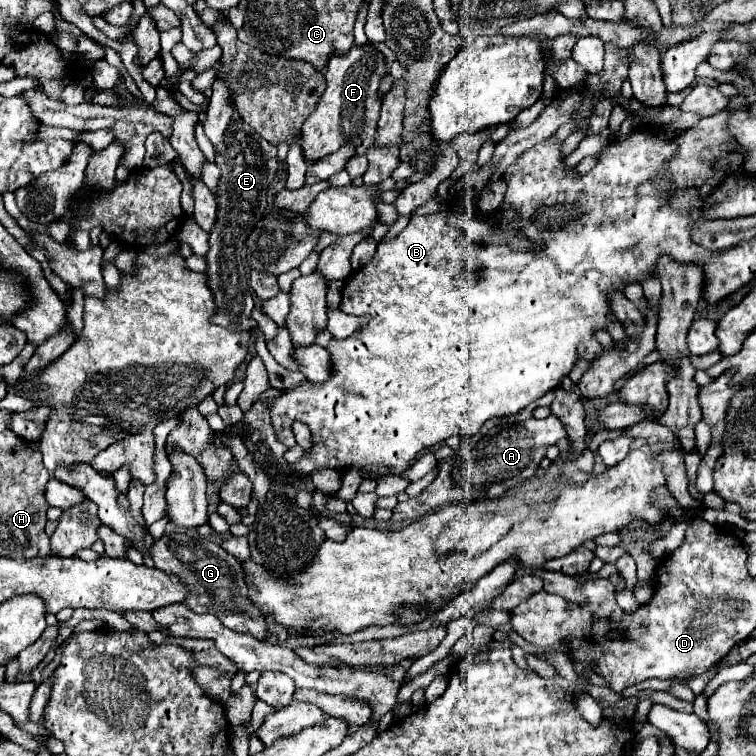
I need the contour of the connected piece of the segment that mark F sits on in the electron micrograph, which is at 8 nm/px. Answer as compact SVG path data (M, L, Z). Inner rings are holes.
M372 44L352 46L352 50L348 50L344 56L332 54L326 66L328 88L302 128L302 150L308 162L314 162L342 148L346 142L354 144L356 154L366 154L366 150L376 140L382 106L382 94L378 92L378 88L386 74L388 66L384 64L384 54Z

